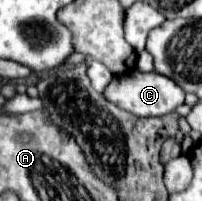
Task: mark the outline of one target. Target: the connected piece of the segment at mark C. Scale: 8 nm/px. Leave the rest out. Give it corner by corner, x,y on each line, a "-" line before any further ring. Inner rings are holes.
138,70
126,74
126,76
114,76
112,82
108,84
104,96
116,104
122,110
128,110
132,114
138,116
166,116
170,112
176,112
176,108
180,104
184,104
184,96
186,92
168,76
162,76
158,72
150,72
150,74
142,74

